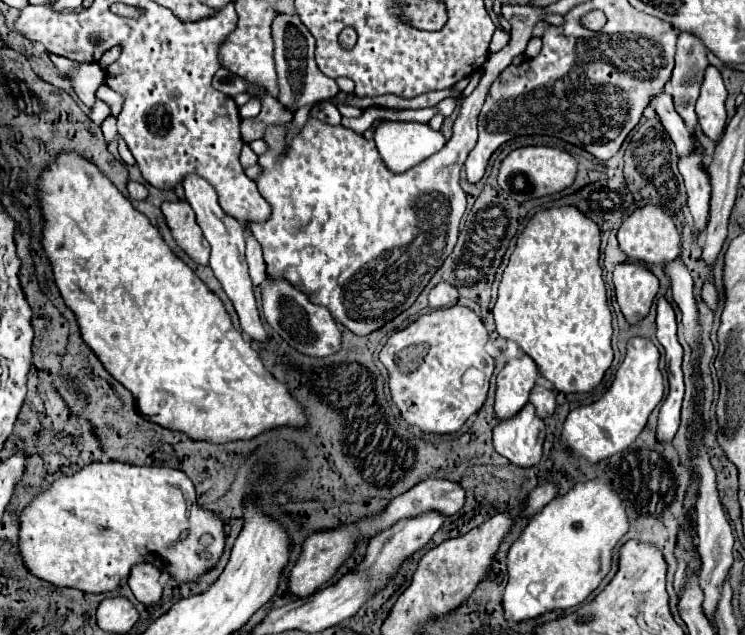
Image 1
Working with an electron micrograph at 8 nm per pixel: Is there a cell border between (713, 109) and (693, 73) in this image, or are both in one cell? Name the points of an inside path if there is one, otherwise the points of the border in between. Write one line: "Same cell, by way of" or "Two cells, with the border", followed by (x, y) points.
Two cells, with the border (698, 125), (698, 117), (695, 111), (695, 105), (699, 98), (702, 82), (704, 81), (705, 71), (711, 66)

